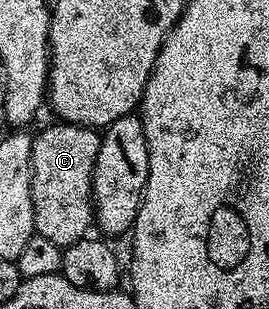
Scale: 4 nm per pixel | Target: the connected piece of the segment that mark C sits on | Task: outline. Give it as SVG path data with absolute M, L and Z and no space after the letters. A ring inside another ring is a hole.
M54 122L43 132L34 132L30 150L30 198L34 211L34 230L59 249L83 239L92 228L94 209L90 178L98 153L99 133L78 124Z

